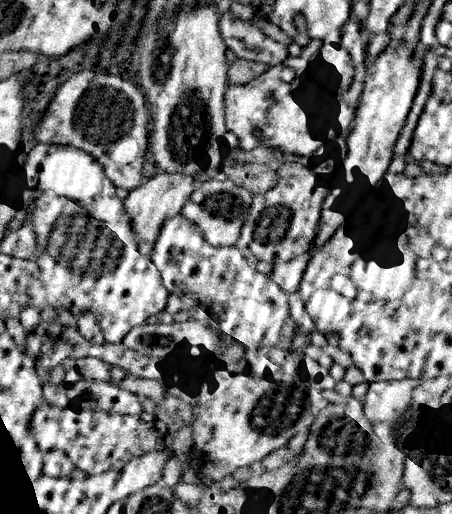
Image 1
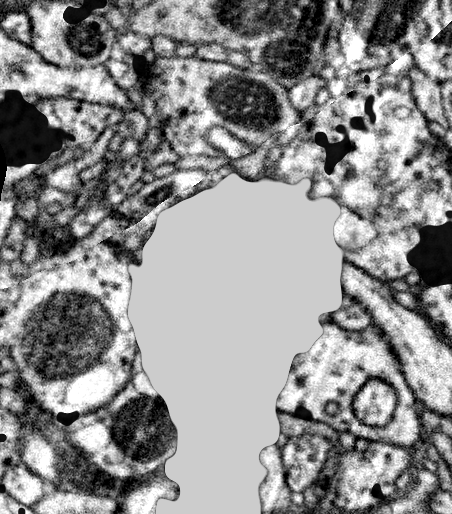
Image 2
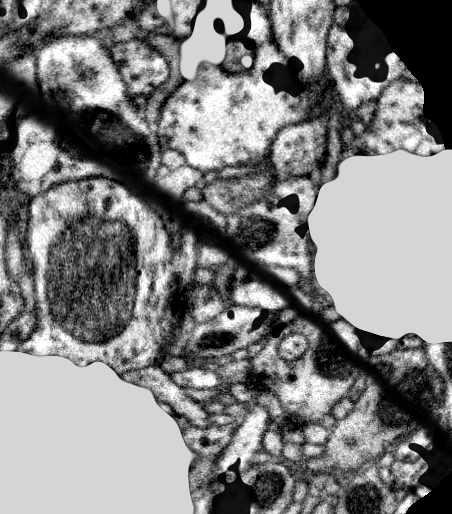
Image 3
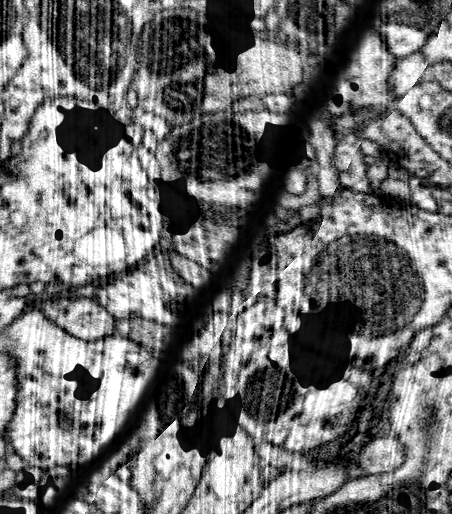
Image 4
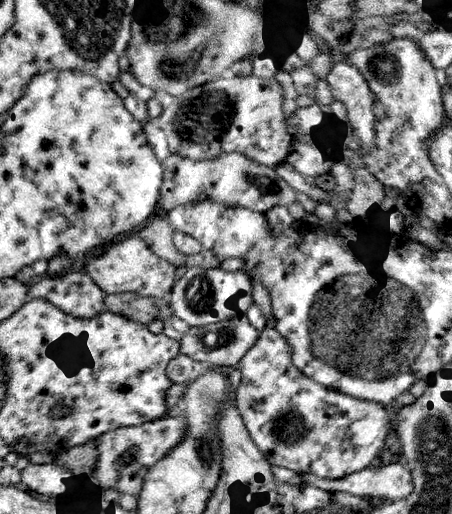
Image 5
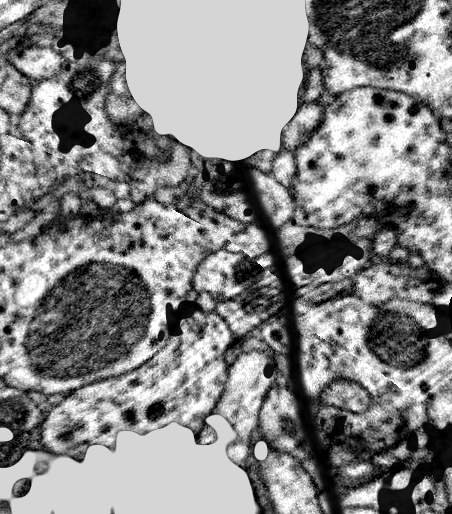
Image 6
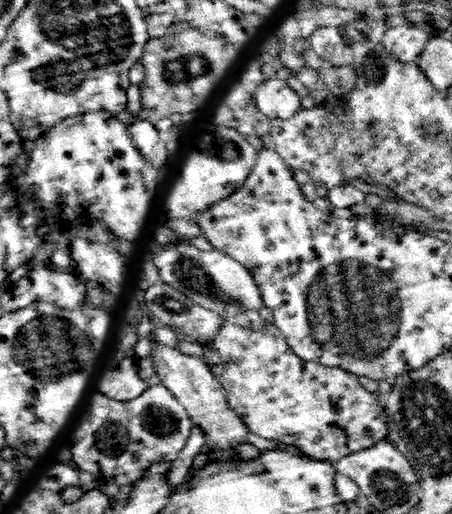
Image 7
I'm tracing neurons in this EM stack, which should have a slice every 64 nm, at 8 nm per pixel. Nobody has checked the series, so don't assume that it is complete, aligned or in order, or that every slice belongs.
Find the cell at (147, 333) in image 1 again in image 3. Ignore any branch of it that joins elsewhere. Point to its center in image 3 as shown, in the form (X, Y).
(238, 327)

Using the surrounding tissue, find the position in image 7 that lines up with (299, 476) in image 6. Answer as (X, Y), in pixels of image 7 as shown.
(145, 469)

